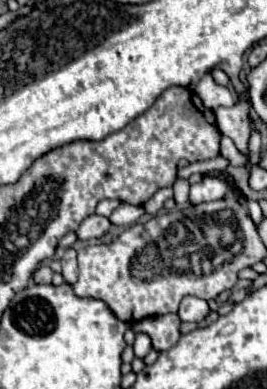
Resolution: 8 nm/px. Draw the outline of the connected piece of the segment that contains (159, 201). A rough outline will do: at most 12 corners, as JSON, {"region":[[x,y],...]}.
{"region":[[160,188],[144,202],[148,214],[160,212],[172,196],[172,188]]}

